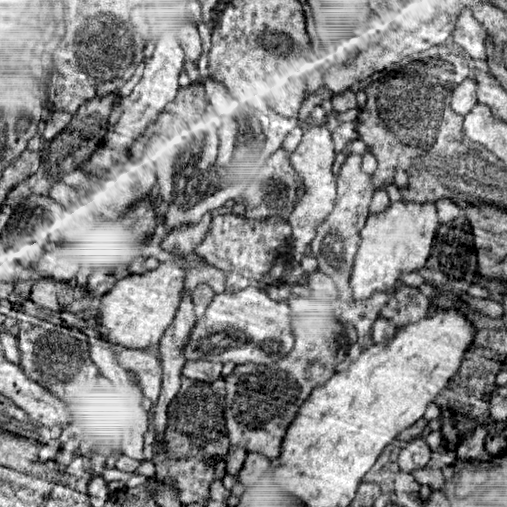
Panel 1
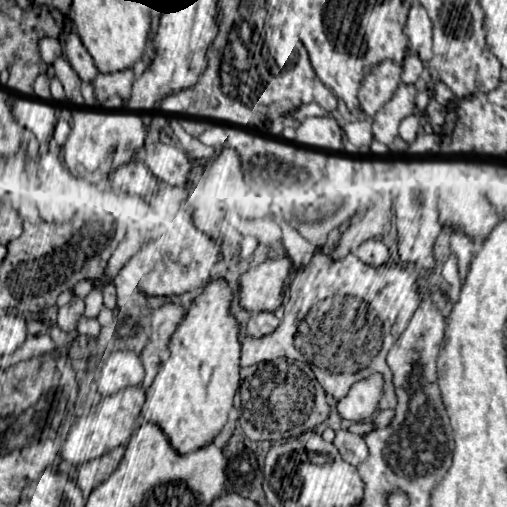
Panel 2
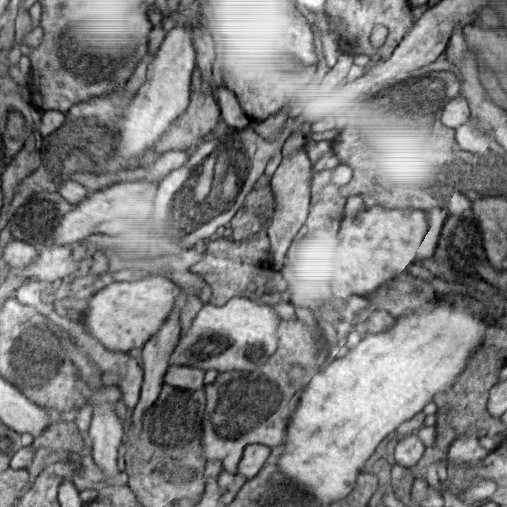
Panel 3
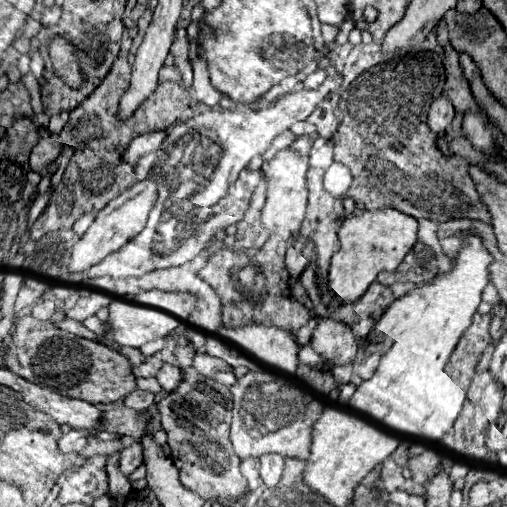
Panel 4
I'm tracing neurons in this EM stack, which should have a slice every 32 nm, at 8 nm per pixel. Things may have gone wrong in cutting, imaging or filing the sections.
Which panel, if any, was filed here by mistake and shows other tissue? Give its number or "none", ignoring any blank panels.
2

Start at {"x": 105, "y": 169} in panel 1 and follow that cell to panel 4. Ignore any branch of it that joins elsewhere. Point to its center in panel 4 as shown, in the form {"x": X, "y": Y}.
{"x": 158, "y": 39}

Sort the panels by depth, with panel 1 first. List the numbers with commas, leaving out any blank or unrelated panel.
1, 3, 4

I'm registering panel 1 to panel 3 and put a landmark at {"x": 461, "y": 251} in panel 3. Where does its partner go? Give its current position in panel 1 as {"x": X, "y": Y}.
{"x": 452, "y": 257}

